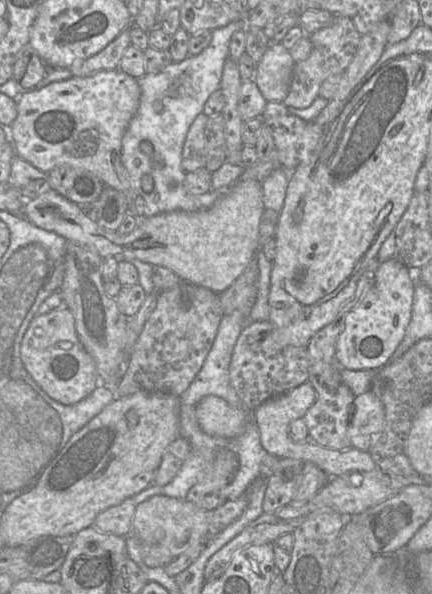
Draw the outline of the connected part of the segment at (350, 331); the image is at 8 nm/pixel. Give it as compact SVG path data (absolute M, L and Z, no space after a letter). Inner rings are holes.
M396 257L381 263L360 302L345 317L344 330L336 342L336 363L354 371L378 370L389 363L410 323L414 292L413 271Z

